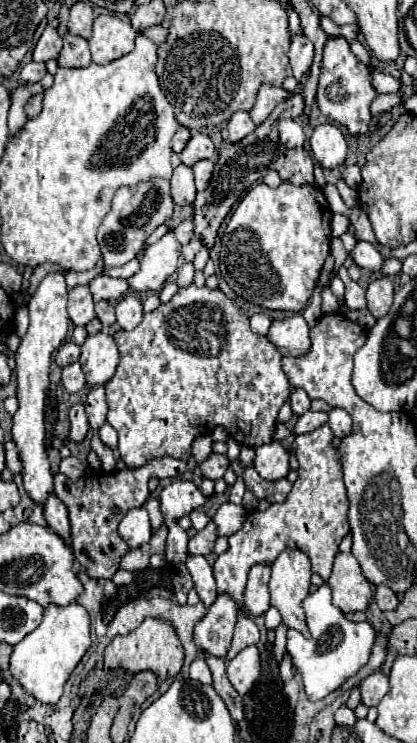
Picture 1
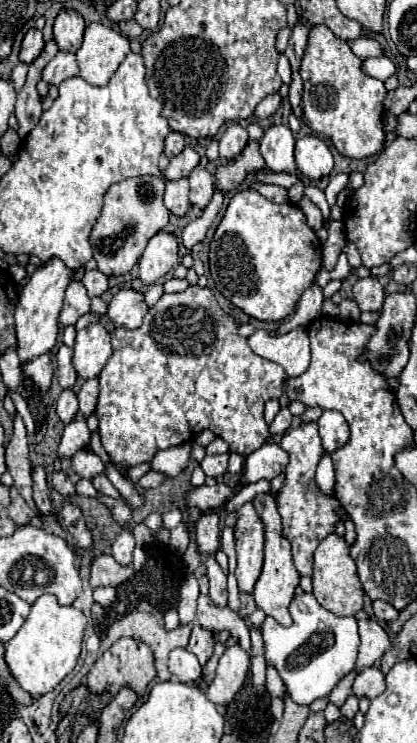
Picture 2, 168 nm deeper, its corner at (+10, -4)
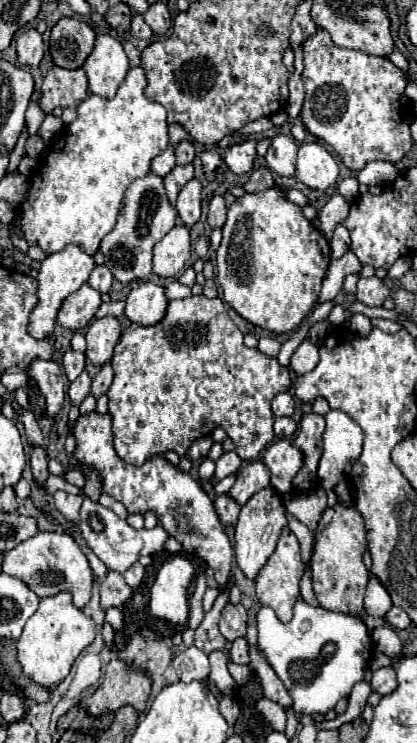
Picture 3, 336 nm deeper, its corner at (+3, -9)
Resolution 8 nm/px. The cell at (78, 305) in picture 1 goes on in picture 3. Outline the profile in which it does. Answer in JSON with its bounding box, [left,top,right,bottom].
[58,283,100,331]

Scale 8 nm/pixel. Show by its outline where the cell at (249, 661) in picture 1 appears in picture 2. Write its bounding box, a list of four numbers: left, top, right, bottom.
[207,644,249,706]

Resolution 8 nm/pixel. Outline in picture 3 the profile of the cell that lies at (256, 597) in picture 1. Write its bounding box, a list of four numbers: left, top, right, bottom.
[234,487,286,579]

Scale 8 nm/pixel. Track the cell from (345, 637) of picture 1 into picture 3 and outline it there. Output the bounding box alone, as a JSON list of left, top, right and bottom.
[256,599,372,715]

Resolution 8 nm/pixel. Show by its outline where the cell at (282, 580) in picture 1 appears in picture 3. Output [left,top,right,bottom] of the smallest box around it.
[256,525,304,623]

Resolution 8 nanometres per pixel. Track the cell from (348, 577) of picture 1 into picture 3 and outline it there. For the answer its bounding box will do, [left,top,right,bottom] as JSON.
[312,503,370,615]

